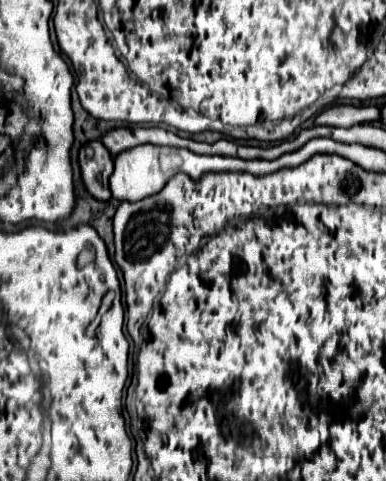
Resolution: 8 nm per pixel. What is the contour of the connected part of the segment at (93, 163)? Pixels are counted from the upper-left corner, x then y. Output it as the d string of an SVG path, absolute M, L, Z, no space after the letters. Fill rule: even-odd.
M94 140L90 142L92 154L86 154L82 148L80 152L80 170L82 170L82 180L86 184L86 190L102 202L108 202L112 198L108 178L114 172L114 158L108 152L108 148L100 142Z

